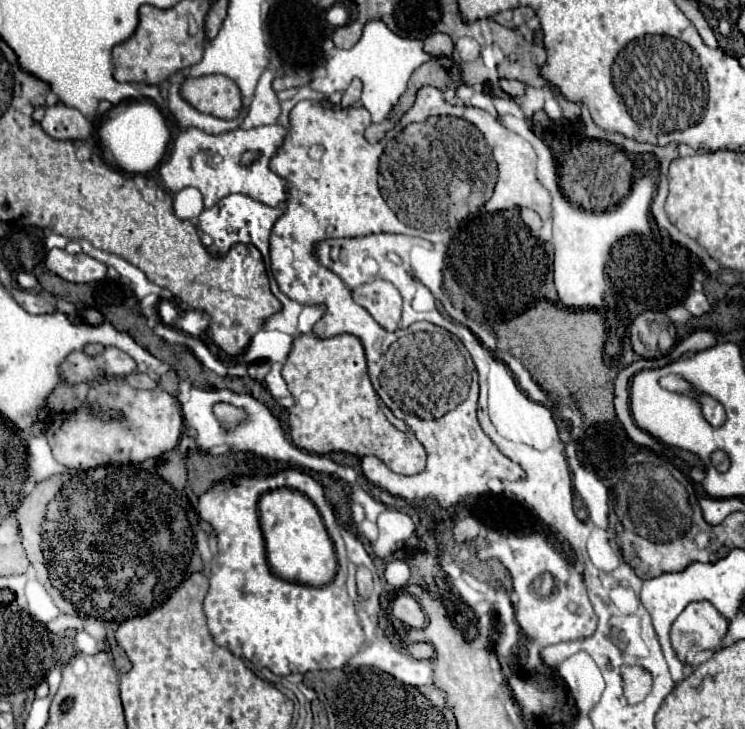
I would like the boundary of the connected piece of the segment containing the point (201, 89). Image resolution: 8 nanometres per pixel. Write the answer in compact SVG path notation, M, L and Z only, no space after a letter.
M225 75L187 77L181 85L181 97L197 111L221 119L235 119L241 111L241 93Z

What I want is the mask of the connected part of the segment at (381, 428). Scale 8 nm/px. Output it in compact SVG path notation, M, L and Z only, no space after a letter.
M299 335L283 367L283 379L295 397L295 405L289 409L289 433L299 449L319 455L333 451L359 457L375 455L401 475L415 475L425 469L425 447L413 433L395 429L381 411L379 397L367 375L363 345L355 335L331 339Z

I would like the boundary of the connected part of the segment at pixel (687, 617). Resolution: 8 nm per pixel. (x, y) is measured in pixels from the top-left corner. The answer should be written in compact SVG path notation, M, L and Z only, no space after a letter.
M691 601L671 625L671 645L677 659L693 665L701 651L719 651L729 629L725 619L709 601Z

